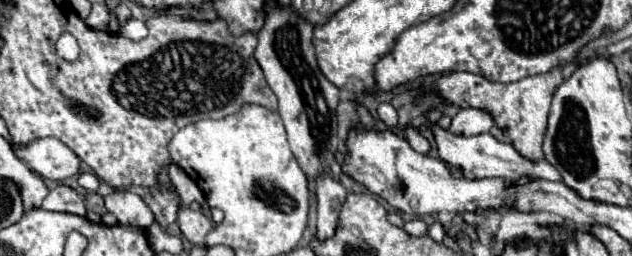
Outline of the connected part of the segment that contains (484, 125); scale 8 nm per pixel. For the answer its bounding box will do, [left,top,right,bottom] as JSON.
[449,107,495,137]

